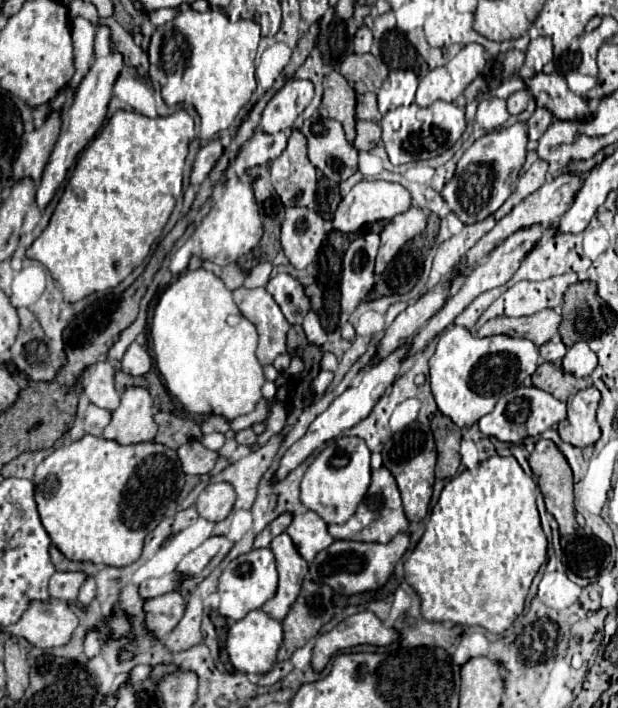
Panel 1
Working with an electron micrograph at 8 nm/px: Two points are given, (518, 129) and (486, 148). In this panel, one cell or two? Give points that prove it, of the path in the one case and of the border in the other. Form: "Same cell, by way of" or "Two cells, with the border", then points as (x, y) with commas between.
Same cell, by way of (503, 144)

